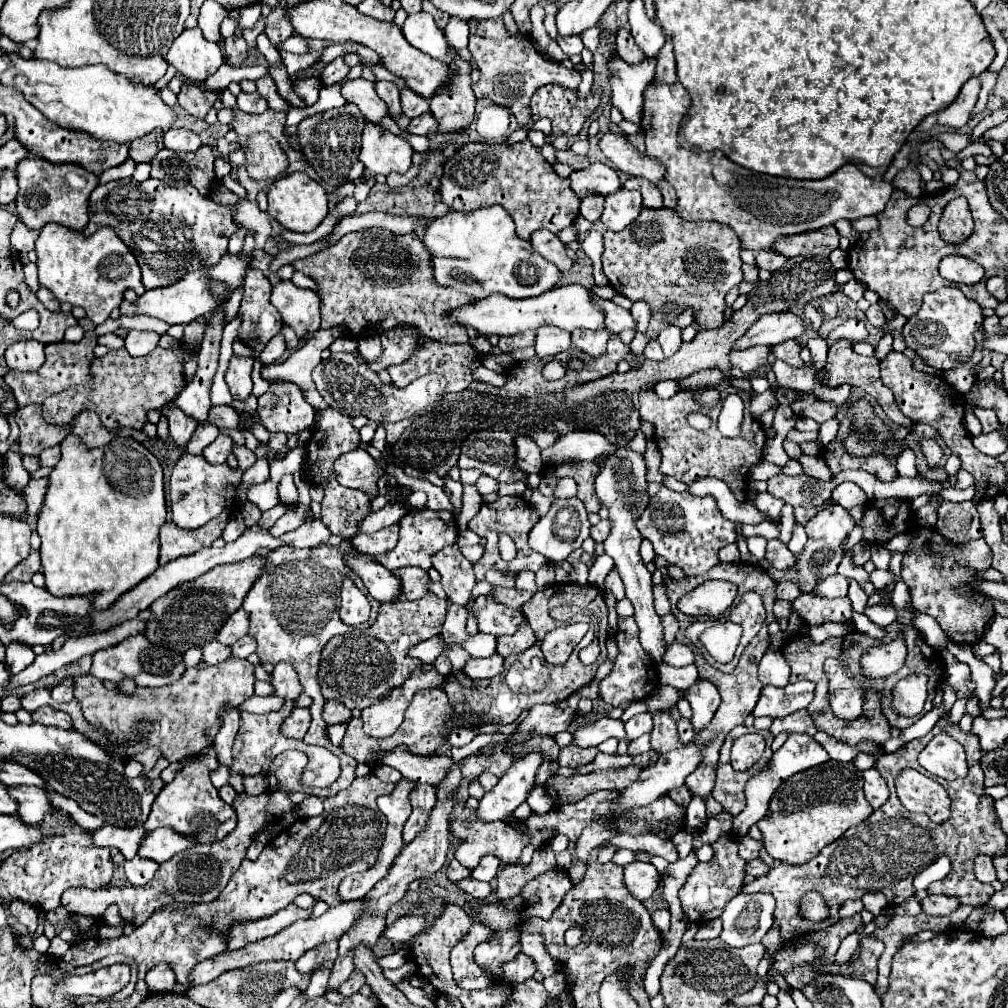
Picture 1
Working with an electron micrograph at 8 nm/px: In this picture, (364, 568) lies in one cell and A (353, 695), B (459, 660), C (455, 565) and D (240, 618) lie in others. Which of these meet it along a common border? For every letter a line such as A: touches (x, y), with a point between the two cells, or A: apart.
A: touches (390, 602)
B: apart
C: apart
D: apart

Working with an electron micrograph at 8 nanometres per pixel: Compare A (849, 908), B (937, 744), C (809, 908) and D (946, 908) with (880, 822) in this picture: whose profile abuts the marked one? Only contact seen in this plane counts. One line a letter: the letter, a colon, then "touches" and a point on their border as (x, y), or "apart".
A: touches (844, 902)
B: touches (960, 745)
C: touches (824, 901)
D: touches (955, 896)

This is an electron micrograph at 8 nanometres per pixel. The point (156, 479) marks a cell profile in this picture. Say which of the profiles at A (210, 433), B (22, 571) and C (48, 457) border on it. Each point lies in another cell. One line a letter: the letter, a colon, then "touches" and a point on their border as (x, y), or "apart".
A: apart
B: touches (40, 560)
C: touches (60, 455)

